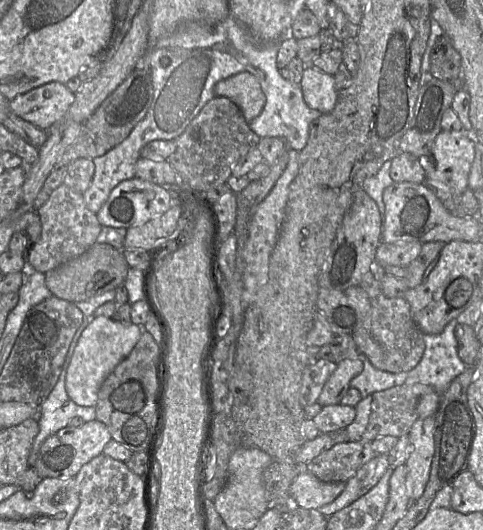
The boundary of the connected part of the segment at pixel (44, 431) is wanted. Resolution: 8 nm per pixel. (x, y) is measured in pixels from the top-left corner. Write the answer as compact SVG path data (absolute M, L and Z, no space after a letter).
M94 316L83 318L83 321L77 329L67 351L59 379L46 400L39 407L39 413L37 416L39 432L34 438L31 446L31 451L27 460L29 466L35 466L39 449L45 439L58 430L68 426L70 419L75 416L80 416L85 422L96 419L94 406L79 406L69 398L66 392L66 373L74 349L83 330L93 318Z

